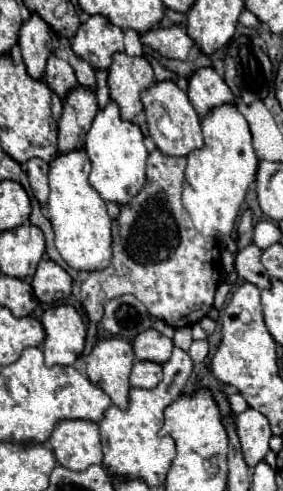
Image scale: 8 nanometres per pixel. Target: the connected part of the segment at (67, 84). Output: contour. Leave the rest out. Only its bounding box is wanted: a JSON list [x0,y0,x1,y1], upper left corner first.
[44,55,78,99]

